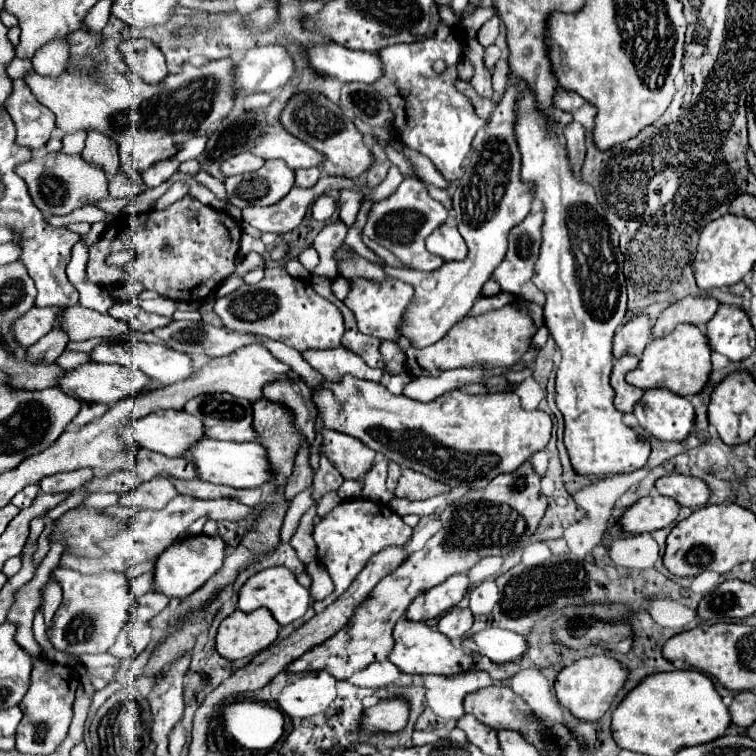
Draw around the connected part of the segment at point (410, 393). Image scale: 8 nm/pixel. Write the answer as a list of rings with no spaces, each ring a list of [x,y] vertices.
[[[476,366],[476,368],[458,368],[458,370],[448,370],[442,372],[440,376],[424,376],[424,378],[414,378],[406,388],[404,394],[414,400],[434,400],[438,394],[446,394],[462,384],[472,384],[472,382],[482,382],[482,374],[486,370]]]

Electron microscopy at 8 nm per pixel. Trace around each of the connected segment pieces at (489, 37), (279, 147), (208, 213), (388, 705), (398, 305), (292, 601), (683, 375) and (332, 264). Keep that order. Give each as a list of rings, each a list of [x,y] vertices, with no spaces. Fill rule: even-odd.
[[[492,16],[488,22],[484,22],[484,24],[482,24],[482,28],[478,30],[476,40],[478,40],[484,48],[488,48],[490,44],[494,44],[494,42],[496,42],[498,32],[500,32],[500,18],[498,18],[498,16]]]
[[[270,130],[268,136],[260,138],[260,144],[252,148],[252,152],[264,160],[284,160],[288,168],[300,170],[300,168],[312,168],[324,162],[324,156],[316,152],[312,146],[304,144],[300,138],[292,136],[284,130]]]
[[[188,198],[174,202],[164,210],[152,210],[138,216],[136,222],[138,224],[128,226],[128,230],[112,230],[112,236],[110,230],[104,230],[102,238],[92,244],[86,266],[86,276],[90,282],[104,286],[104,280],[108,278],[106,256],[124,248],[134,252],[134,260],[130,264],[132,278],[138,278],[144,288],[156,290],[160,296],[178,302],[204,300],[236,270],[242,228],[224,210],[214,210],[196,198]],[[164,244],[170,244],[170,254],[162,250]]]
[[[386,698],[364,710],[360,726],[372,734],[398,734],[410,716],[408,700]]]
[[[390,276],[382,284],[376,284],[376,282],[364,280],[364,278],[354,278],[354,280],[350,280],[350,284],[352,284],[352,292],[344,300],[344,304],[354,312],[360,332],[364,332],[368,336],[376,336],[380,340],[396,342],[402,336],[404,312],[414,298],[414,288],[406,282],[390,278]]]
[[[282,566],[266,568],[266,570],[250,576],[238,592],[238,610],[252,612],[260,606],[268,608],[280,626],[286,626],[286,624],[298,620],[300,616],[304,616],[304,612],[310,606],[310,592],[298,584],[294,572],[290,572],[288,568],[282,568]]]
[[[680,324],[668,336],[652,340],[646,346],[638,368],[628,372],[628,382],[642,390],[666,388],[670,392],[676,392],[678,396],[698,394],[702,390],[702,386],[708,382],[710,372],[712,372],[710,354],[712,354],[712,348],[708,344],[706,334],[702,334],[702,330],[698,326]]]
[[[332,220],[326,224],[318,236],[314,238],[314,248],[320,254],[320,264],[312,270],[312,274],[320,276],[338,276],[338,264],[334,260],[334,252],[344,244],[344,238],[348,234],[348,228],[340,220]]]

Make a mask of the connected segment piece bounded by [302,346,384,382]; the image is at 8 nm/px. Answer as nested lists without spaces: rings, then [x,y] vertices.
[[[344,346],[332,350],[304,350],[302,358],[324,378],[333,382],[341,380],[344,374],[352,374],[360,380],[380,382],[384,374],[380,368],[370,368],[360,356],[356,356]]]

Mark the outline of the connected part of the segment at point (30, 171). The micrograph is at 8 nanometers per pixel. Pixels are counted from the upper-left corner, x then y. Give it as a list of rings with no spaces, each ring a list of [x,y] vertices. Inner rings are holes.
[[[44,154],[20,164],[16,172],[24,178],[32,202],[40,212],[44,212],[44,216],[70,214],[84,204],[108,198],[108,180],[104,170],[92,162],[86,162],[82,154]]]

